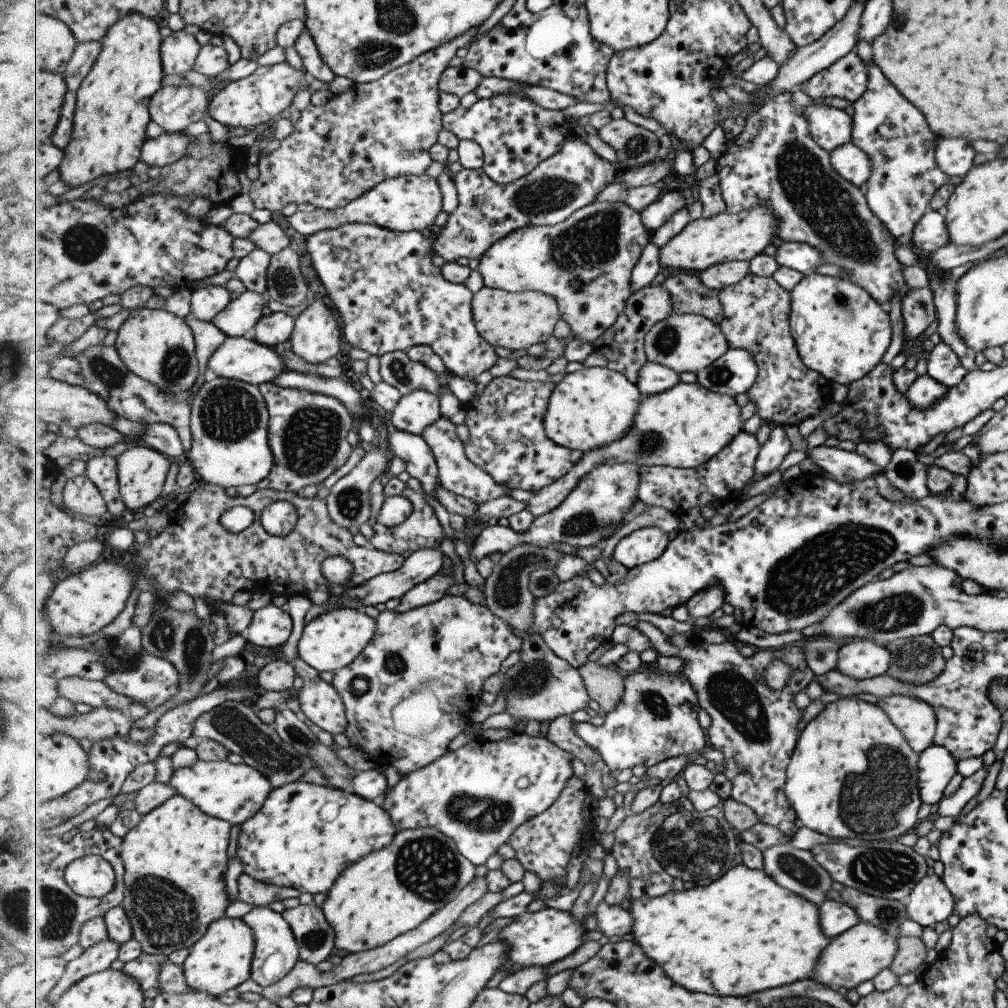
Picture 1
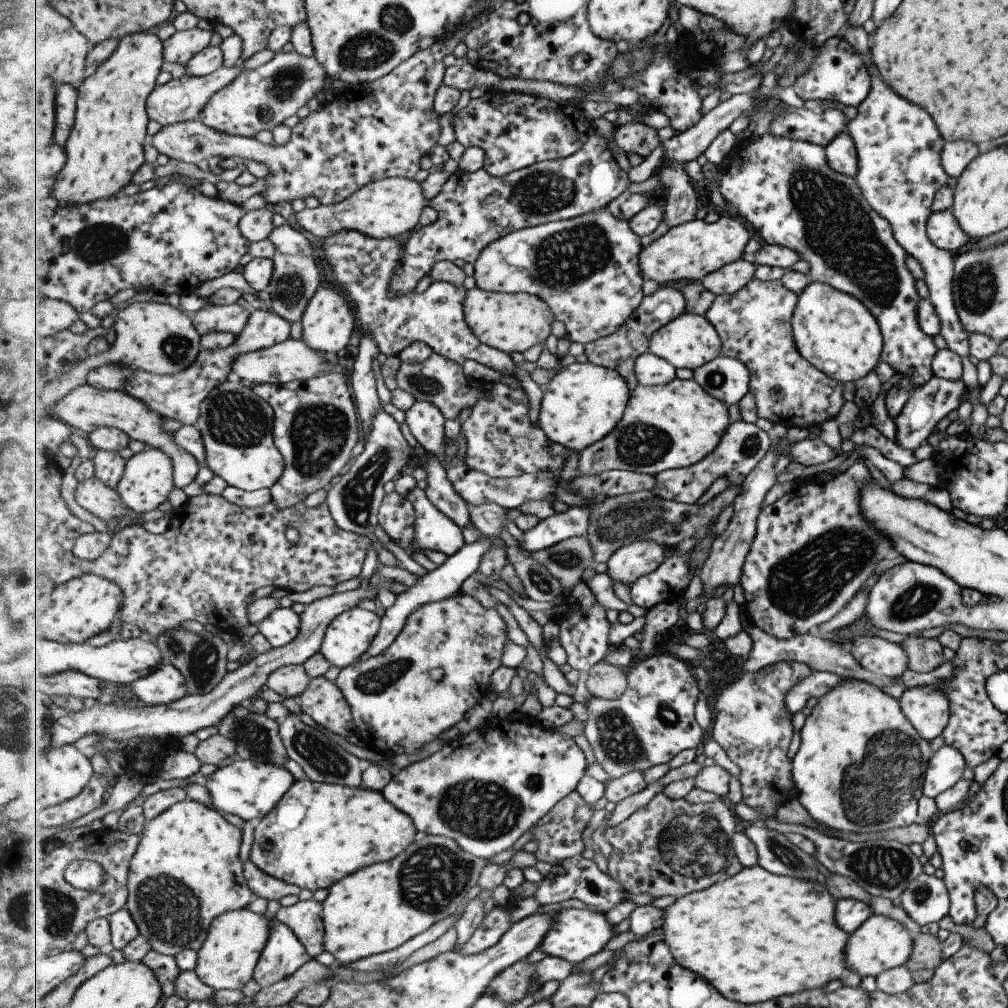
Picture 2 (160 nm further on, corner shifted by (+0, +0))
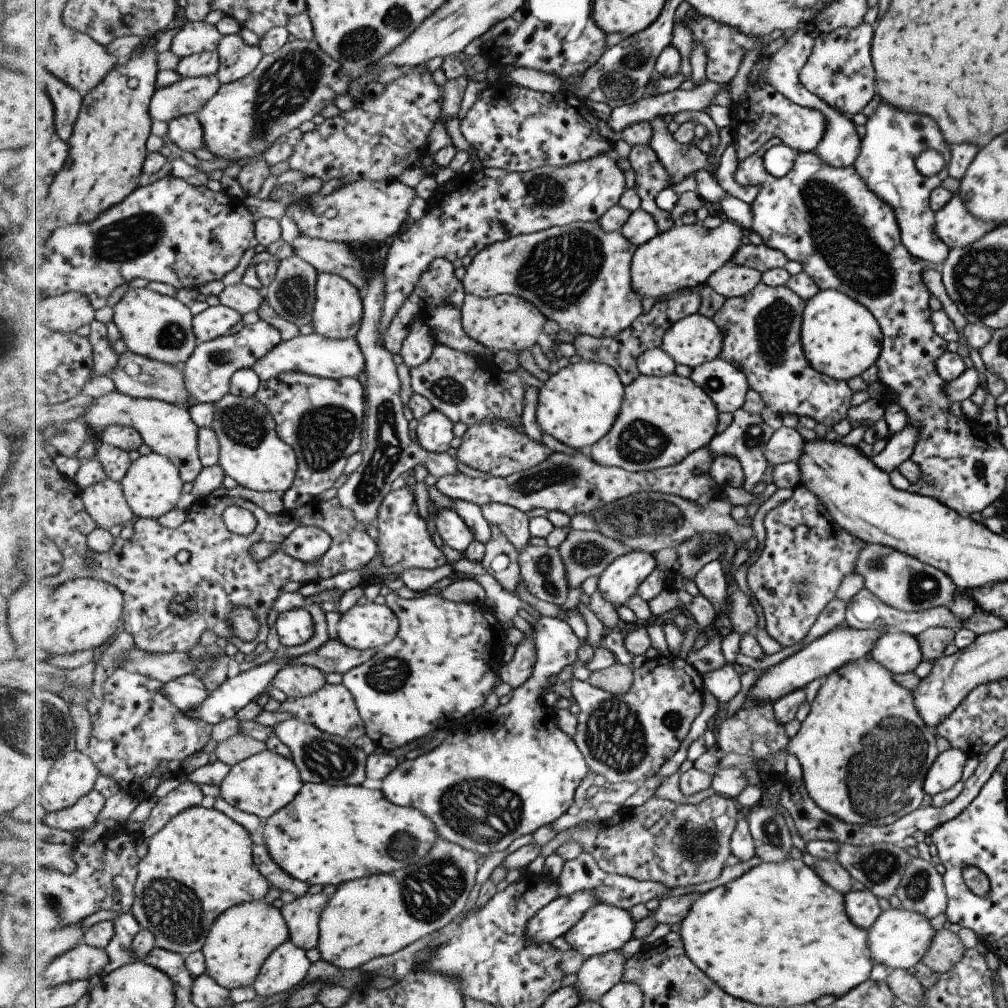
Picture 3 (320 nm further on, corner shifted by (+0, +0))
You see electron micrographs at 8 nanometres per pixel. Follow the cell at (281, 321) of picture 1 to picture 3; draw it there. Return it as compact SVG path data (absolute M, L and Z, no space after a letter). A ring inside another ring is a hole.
M259 320L243 327L235 334L225 335L212 341L199 342L192 358L185 363L184 375L186 387L190 392L190 402L185 406L195 406L200 402L216 402L231 392L232 378L241 369L253 369L258 361L267 356L283 341L281 332Z

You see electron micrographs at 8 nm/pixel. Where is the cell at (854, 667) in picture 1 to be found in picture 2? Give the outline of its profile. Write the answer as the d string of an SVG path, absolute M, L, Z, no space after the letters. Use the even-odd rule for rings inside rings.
M867 635L854 638L848 647L858 664L873 674L896 679L907 669L908 658L899 643Z

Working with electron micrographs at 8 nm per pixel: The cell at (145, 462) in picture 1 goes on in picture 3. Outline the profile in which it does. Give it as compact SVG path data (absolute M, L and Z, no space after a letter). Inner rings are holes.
M151 452L149 455L141 455L132 462L128 475L121 482L124 493L128 499L129 506L141 519L161 518L163 514L171 512L183 498L184 478L181 476L180 468L173 464L169 457Z

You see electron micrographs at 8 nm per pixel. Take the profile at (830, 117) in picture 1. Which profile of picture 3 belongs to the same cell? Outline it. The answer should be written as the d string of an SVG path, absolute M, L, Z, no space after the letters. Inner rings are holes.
M760 73L756 81L747 82L746 91L738 101L732 102L731 125L738 162L748 159L760 151L772 138L780 138L798 153L813 153L823 136L823 115L815 109L800 107L785 96L769 79Z

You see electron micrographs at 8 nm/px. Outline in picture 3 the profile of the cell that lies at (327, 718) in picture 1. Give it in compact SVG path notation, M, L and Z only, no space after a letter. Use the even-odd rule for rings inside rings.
M343 682L338 685L327 683L315 695L308 697L288 697L282 702L282 710L294 715L297 720L313 724L332 735L339 735L343 738L354 740L366 734L365 721L361 716L356 698Z

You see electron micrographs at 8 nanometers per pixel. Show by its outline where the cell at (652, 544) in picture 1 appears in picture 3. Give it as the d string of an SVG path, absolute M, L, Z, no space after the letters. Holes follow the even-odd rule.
M631 551L614 560L599 577L597 589L615 609L627 606L632 596L638 595L641 583L657 568L655 556L647 551Z

